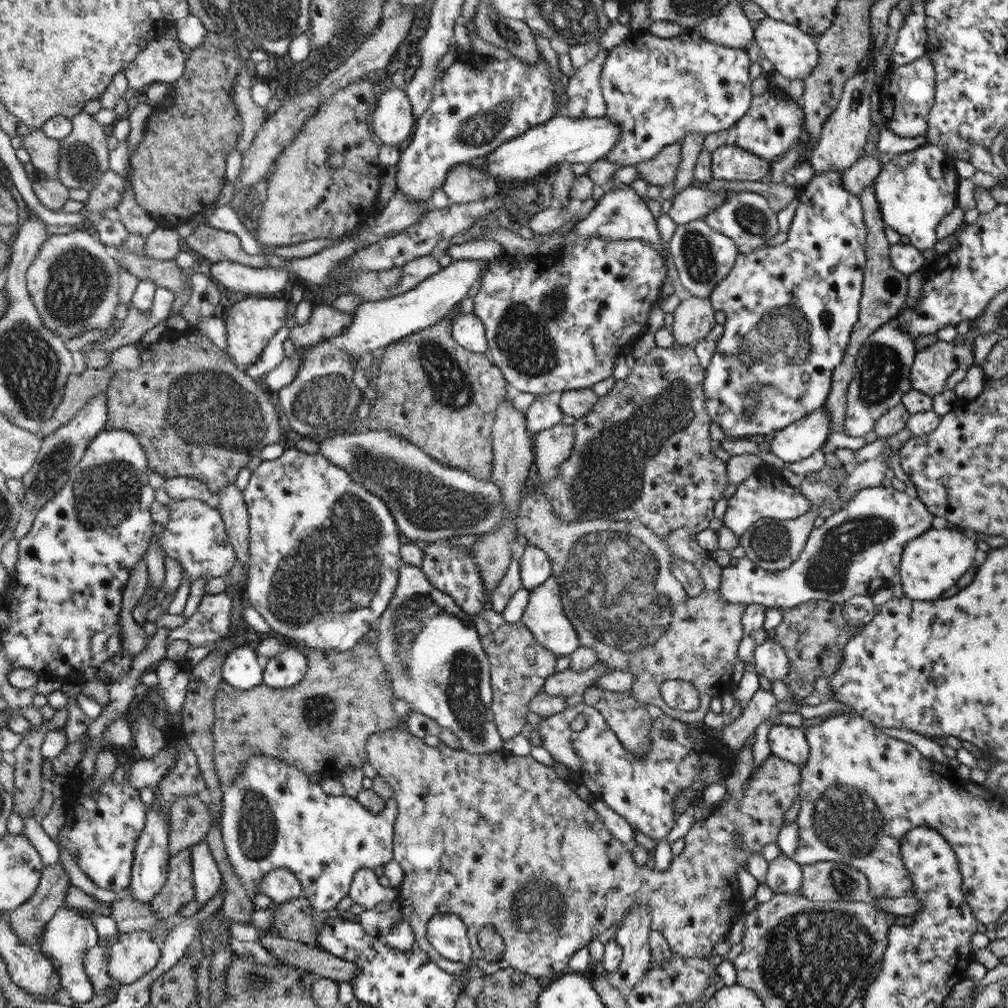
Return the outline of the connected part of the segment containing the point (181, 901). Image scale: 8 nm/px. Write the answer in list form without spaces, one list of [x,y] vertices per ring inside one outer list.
[[[190,847],[177,852],[169,860],[166,882],[150,901],[158,919],[164,920],[178,915],[178,910],[195,898],[192,860]]]

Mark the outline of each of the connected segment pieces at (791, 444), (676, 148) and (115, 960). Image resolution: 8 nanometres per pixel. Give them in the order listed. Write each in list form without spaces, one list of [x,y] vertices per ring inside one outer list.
[[[826,406],[774,434],[770,453],[786,464],[804,460],[821,450],[831,434],[832,422]]]
[[[674,143],[664,147],[655,158],[635,165],[639,178],[654,186],[664,186],[674,182],[681,161],[682,145]]]
[[[150,932],[120,933],[117,942],[109,949],[108,975],[112,977],[112,981],[116,980],[120,985],[136,983],[157,966],[160,957],[161,946],[152,941]]]

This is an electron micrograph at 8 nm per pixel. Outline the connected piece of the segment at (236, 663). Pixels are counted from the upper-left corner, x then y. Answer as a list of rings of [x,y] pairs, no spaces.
[[[249,646],[238,647],[225,656],[221,666],[223,681],[240,690],[250,690],[263,683],[263,669],[258,663],[257,651]]]

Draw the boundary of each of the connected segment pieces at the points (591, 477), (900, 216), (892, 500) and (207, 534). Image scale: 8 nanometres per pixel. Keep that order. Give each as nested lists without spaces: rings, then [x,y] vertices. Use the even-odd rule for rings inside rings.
[[[676,342],[669,347],[657,346],[632,366],[631,373],[625,379],[617,380],[607,395],[599,397],[598,402],[594,404],[586,416],[577,418],[573,425],[575,433],[574,452],[562,465],[559,476],[551,483],[544,485],[543,497],[548,500],[548,504],[552,506],[552,510],[559,516],[559,519],[564,522],[580,522],[586,519],[637,521],[651,528],[659,537],[667,536],[672,531],[682,527],[689,528],[695,534],[706,530],[708,522],[714,516],[714,504],[718,500],[722,500],[722,492],[726,490],[726,484],[729,484],[729,480],[726,478],[726,474],[722,474],[722,472],[726,472],[724,464],[710,450],[710,444],[712,444],[710,442],[710,428],[708,428],[710,426],[710,414],[704,412],[706,393],[702,392],[702,380],[704,380],[704,367],[700,364],[695,347]]]
[[[924,144],[910,152],[890,156],[874,184],[887,227],[908,236],[910,244],[918,250],[932,250],[940,220],[956,208],[956,171],[954,158],[950,160],[943,149],[936,145]]]
[[[883,485],[864,488],[852,495],[847,507],[827,514],[824,524],[818,528],[812,527],[803,551],[790,568],[778,572],[766,571],[748,557],[742,557],[730,567],[723,568],[720,593],[723,600],[728,602],[764,604],[769,610],[777,608],[783,611],[812,600],[843,605],[846,600],[858,594],[871,597],[878,588],[882,588],[882,584],[886,584],[886,580],[898,573],[900,556],[903,556],[902,548],[906,548],[908,542],[930,530],[932,523],[933,514],[918,497],[908,496],[906,492],[898,492],[896,488],[886,488]]]
[[[180,500],[168,503],[169,519],[162,525],[164,531],[158,536],[157,550],[164,549],[166,556],[180,562],[182,579],[192,583],[199,578],[210,580],[226,577],[236,560],[235,549],[231,544],[225,521],[219,510],[210,508],[200,500]]]

